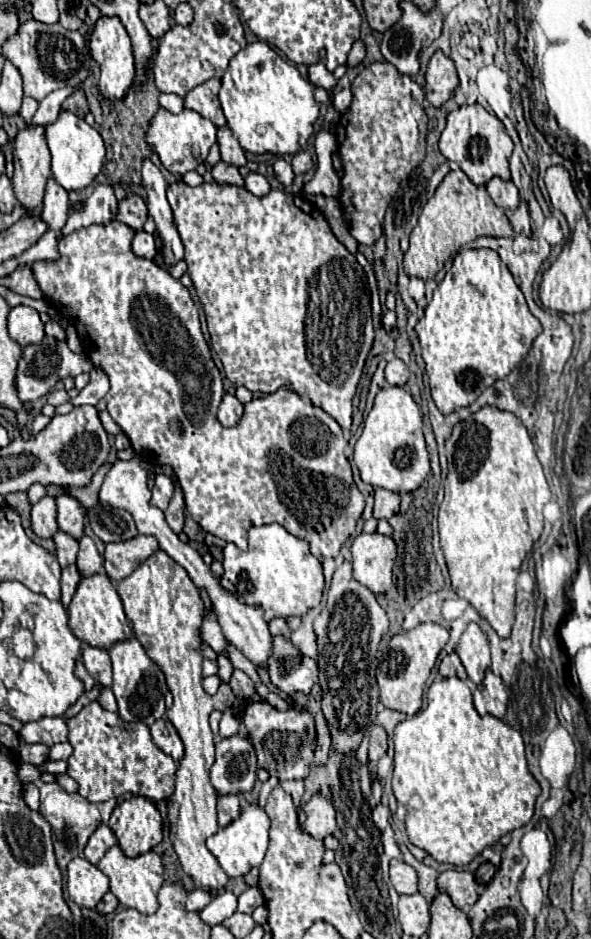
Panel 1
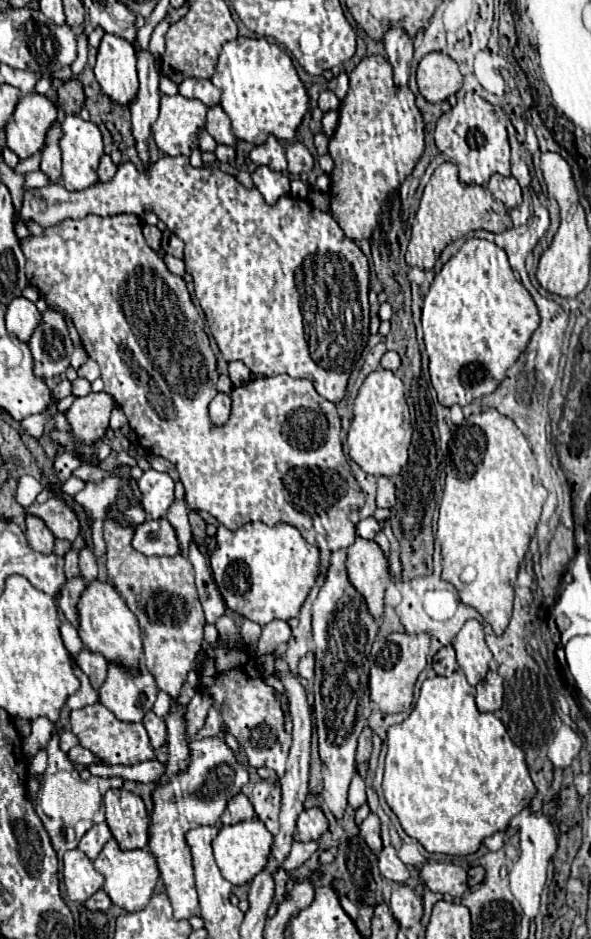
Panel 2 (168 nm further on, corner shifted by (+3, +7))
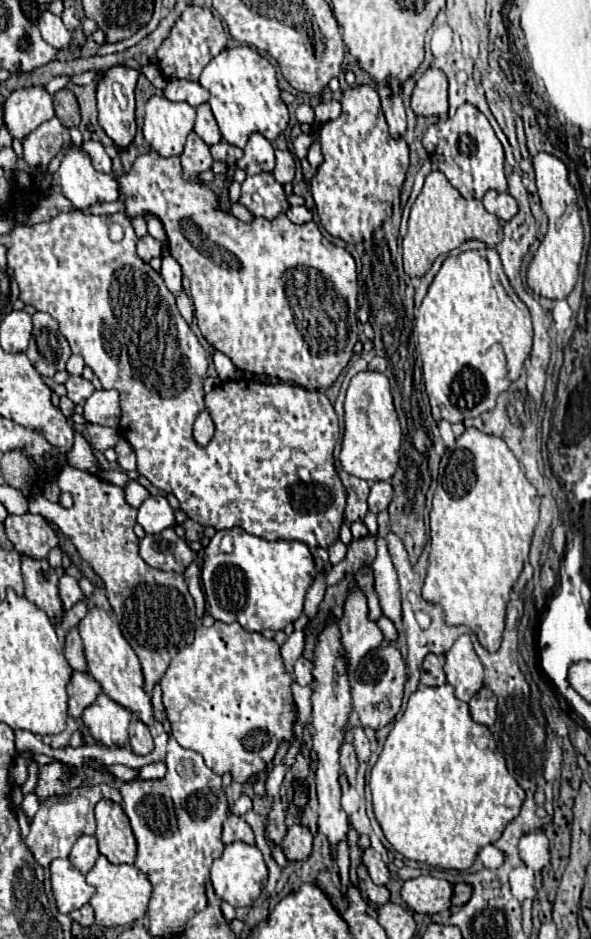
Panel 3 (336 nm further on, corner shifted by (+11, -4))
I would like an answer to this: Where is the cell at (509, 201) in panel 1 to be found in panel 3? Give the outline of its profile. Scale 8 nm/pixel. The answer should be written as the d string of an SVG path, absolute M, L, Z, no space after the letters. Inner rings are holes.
M488 191L482 199L484 207L488 213L496 215L498 219L512 219L518 213L518 203L514 201L514 197L510 193L496 193L496 191Z

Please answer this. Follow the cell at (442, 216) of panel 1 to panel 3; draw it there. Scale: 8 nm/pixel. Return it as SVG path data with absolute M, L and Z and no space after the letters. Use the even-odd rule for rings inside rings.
M432 171L424 187L418 195L418 199L412 205L410 219L408 219L408 231L402 239L402 253L404 253L404 271L410 277L422 277L434 263L434 259L442 253L450 253L452 249L460 247L468 239L484 241L488 247L500 243L502 237L502 225L500 221L490 215L481 200L470 199L466 201L444 177L440 171Z

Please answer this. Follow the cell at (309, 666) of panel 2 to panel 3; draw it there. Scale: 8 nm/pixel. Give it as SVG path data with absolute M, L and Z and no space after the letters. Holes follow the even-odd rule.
M300 657L294 663L294 675L296 675L298 685L310 685L314 681L314 677L312 677L312 661L306 659L306 657Z

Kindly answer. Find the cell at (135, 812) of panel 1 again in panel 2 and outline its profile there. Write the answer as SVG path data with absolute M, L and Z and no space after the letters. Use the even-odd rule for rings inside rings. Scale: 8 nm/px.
M108 790L104 796L106 824L110 826L120 850L148 846L148 810L140 796L126 790Z

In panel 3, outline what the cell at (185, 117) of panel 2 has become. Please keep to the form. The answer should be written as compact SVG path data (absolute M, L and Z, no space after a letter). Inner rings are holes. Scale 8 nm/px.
M152 95L146 103L144 139L162 157L180 155L184 141L194 127L196 109L188 103L168 101L164 95Z

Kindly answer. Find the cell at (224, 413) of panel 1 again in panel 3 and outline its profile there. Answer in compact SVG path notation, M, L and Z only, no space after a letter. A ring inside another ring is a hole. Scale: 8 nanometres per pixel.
M202 411L194 421L194 441L198 445L208 445L212 435L214 435L214 423L212 423L208 411Z

